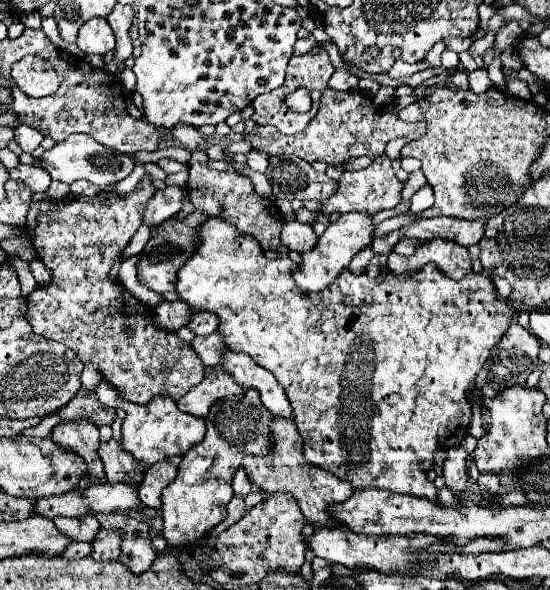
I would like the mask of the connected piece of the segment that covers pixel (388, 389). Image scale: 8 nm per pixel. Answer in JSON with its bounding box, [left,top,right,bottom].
[176,218,514,500]

